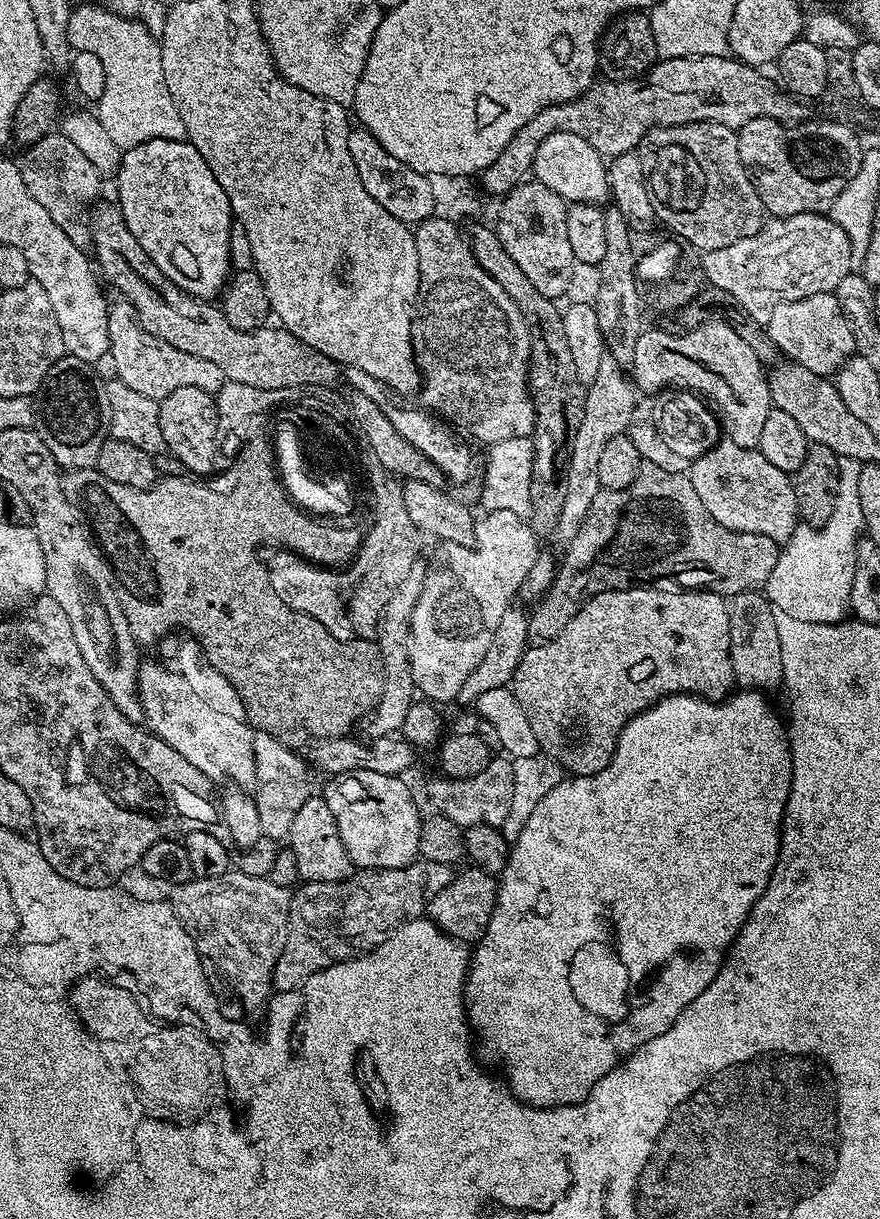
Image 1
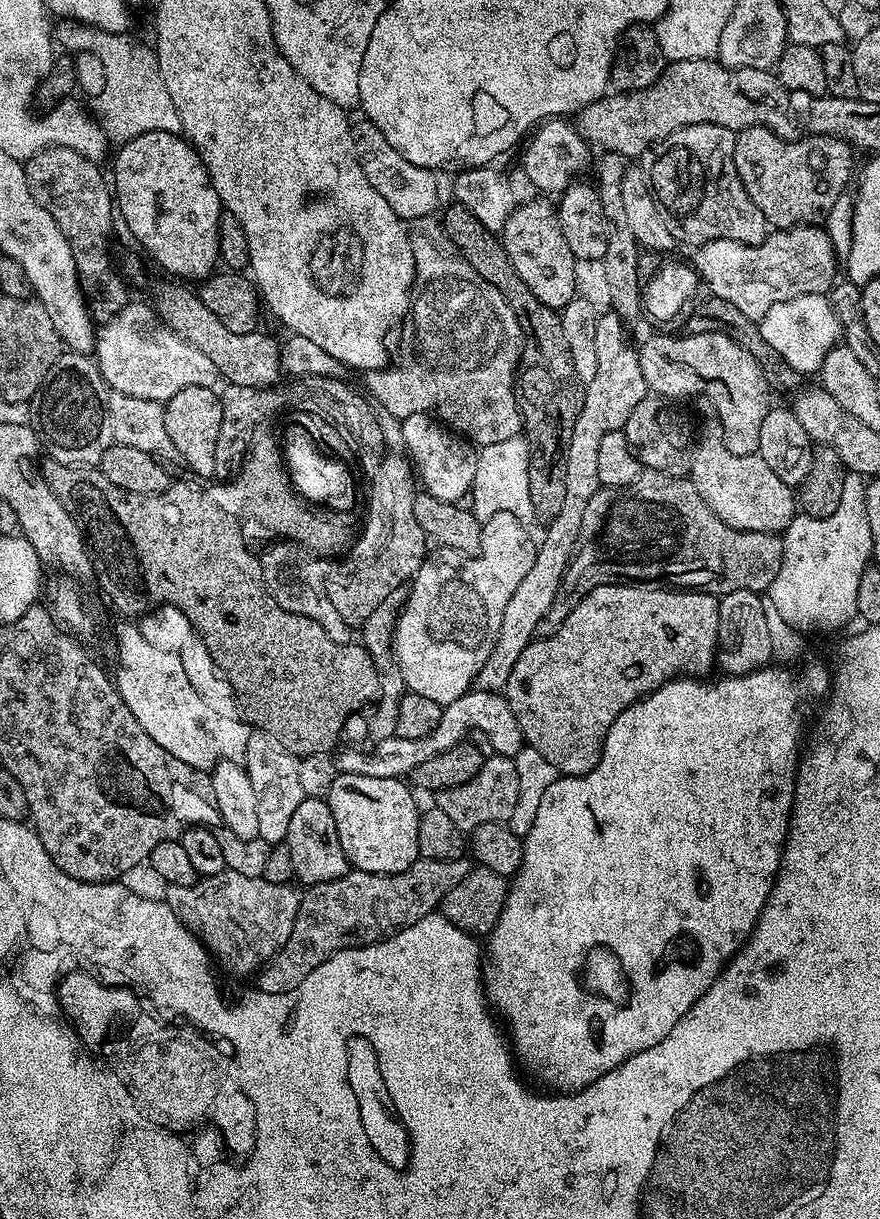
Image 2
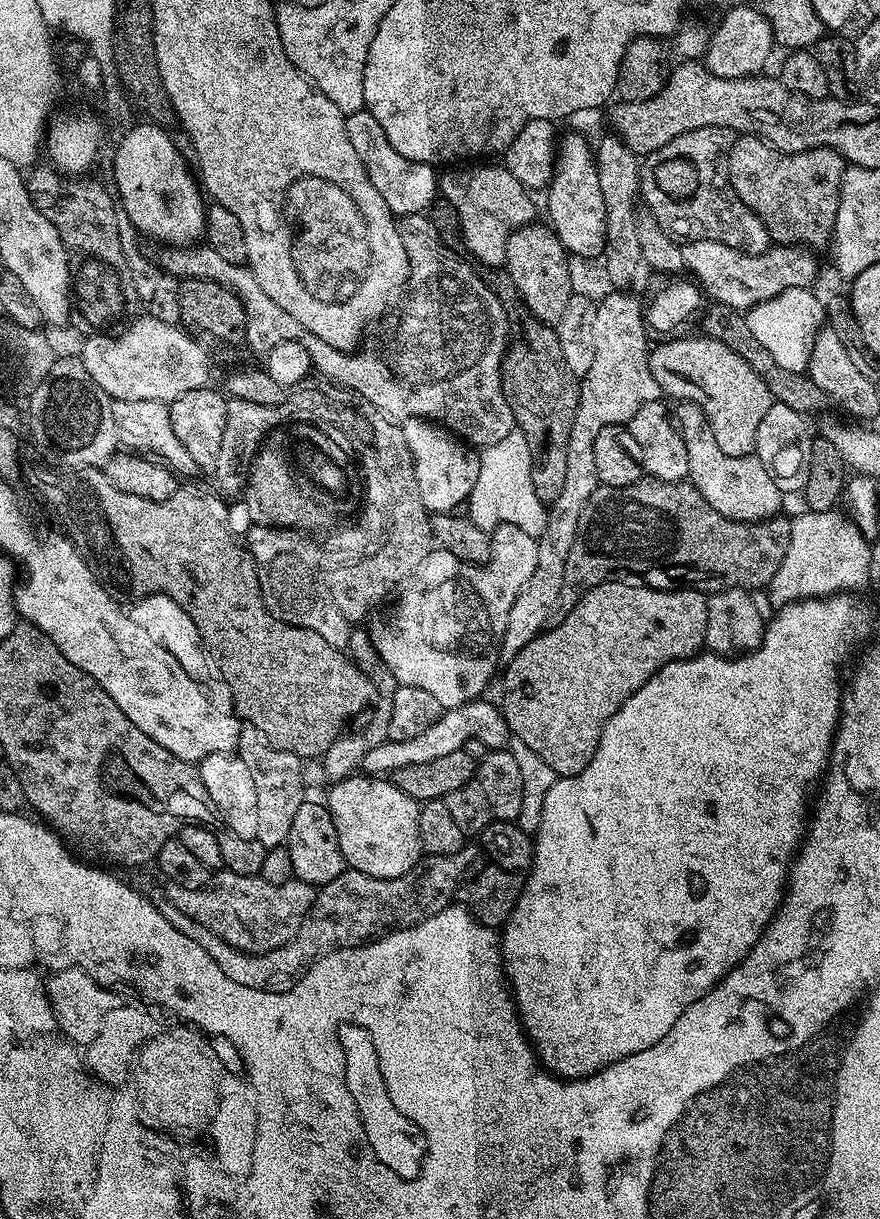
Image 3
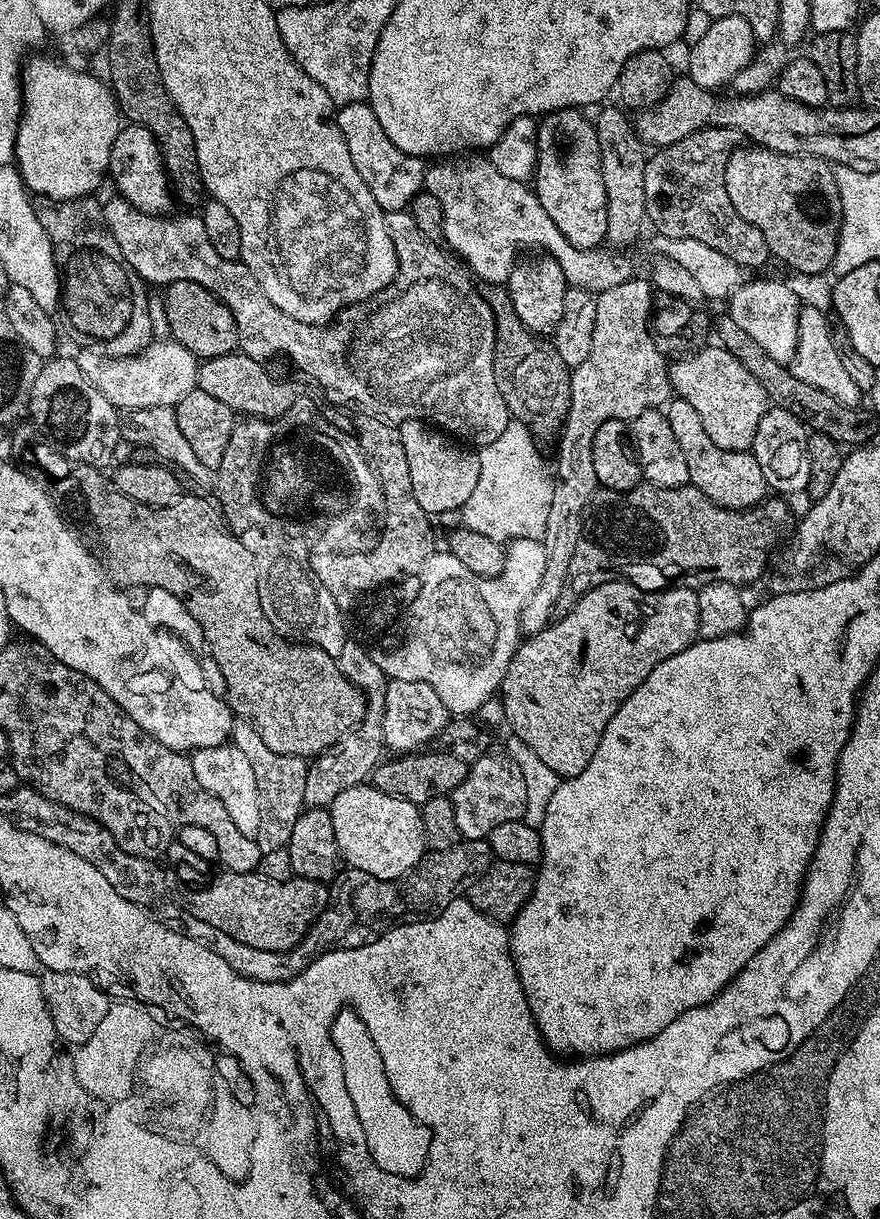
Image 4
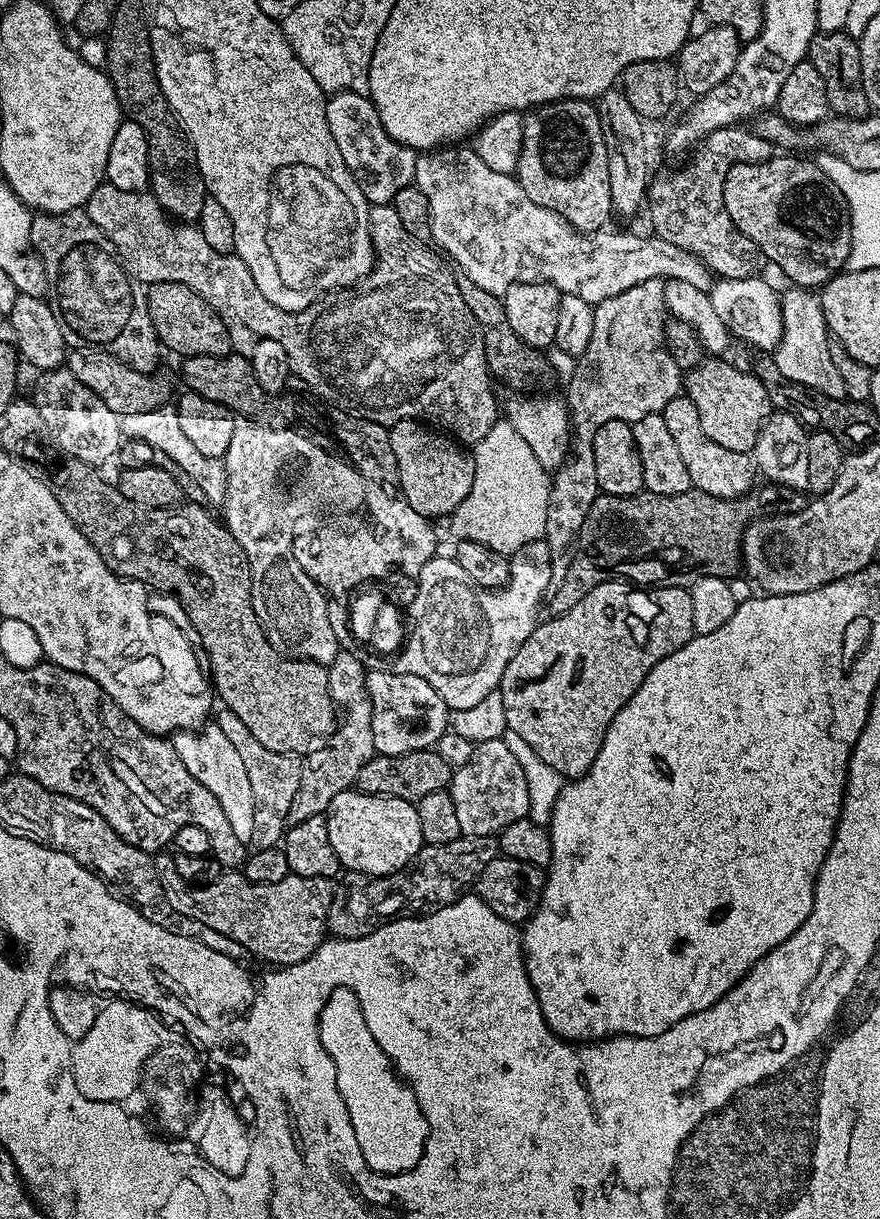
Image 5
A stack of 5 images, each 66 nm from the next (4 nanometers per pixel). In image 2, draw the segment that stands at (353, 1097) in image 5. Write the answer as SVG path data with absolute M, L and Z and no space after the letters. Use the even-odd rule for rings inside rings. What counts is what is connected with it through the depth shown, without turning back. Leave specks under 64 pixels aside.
M354 1036L348 1041L346 1079L350 1082L350 1090L354 1090L354 1098L358 1098L358 1114L362 1114L362 1130L366 1130L366 1138L370 1138L378 1158L393 1166L394 1172L409 1172L408 1159L412 1153L412 1146L408 1142L408 1130L404 1126L403 1119L392 1109L392 1093L384 1084L372 1045L361 1036Z

